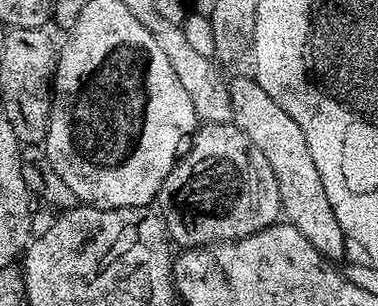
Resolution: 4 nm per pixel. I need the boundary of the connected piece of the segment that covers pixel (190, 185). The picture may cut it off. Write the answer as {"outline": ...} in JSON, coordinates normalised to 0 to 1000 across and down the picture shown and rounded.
{"outline":[[[553,399],[521,422],[503,474],[484,493],[466,546],[439,575],[418,637],[421,670],[434,670],[429,709],[444,745],[452,788],[474,807],[500,797],[548,797],[563,784],[601,791],[669,765],[720,735],[743,709],[746,676],[735,627],[735,575],[704,516],[704,497],[672,458],[606,399]]]}

